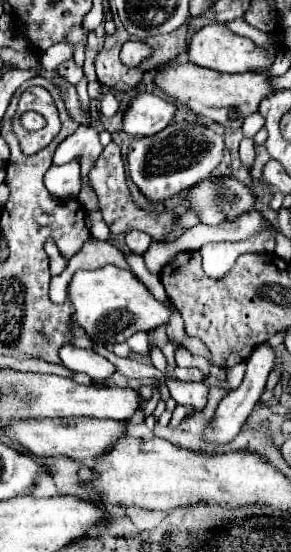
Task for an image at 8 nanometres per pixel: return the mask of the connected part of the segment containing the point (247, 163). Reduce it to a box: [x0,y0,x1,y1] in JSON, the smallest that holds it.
[240,139,256,171]

